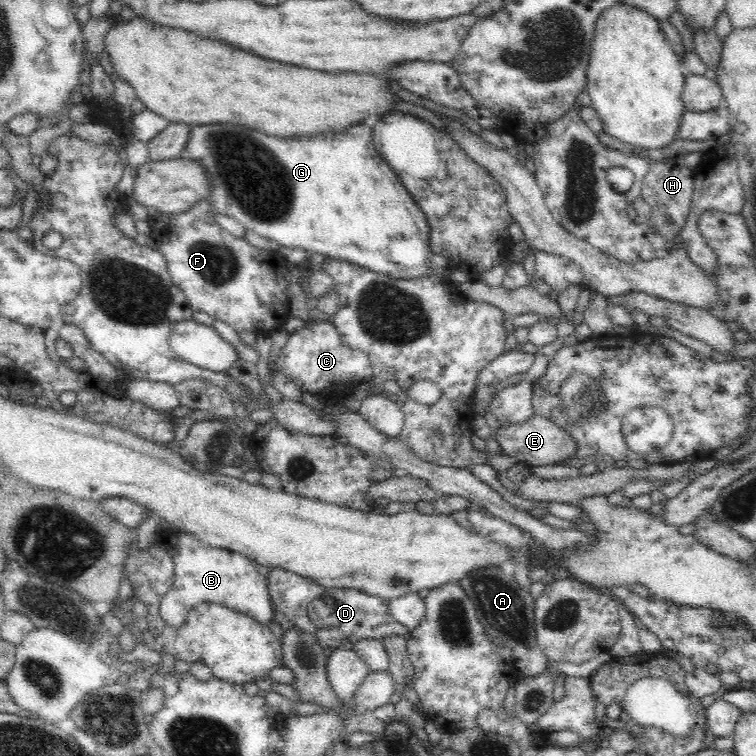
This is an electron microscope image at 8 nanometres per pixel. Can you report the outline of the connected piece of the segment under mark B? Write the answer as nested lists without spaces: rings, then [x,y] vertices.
[[[178,530],[172,534],[170,557],[174,582],[160,600],[160,617],[172,627],[180,627],[189,610],[202,603],[227,606],[268,624],[274,616],[268,594],[267,579],[256,571],[256,564],[248,557],[223,548],[214,548],[194,538],[194,535]]]

